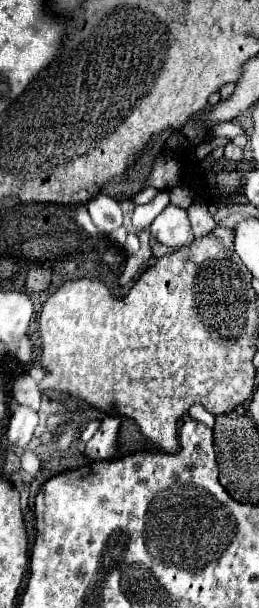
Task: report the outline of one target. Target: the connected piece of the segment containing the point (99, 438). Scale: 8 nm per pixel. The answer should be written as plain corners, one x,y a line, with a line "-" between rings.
106,416
98,428
98,432
92,436
92,440
86,444
86,454
92,460
108,460
116,454
116,436
118,436
120,418
118,416

